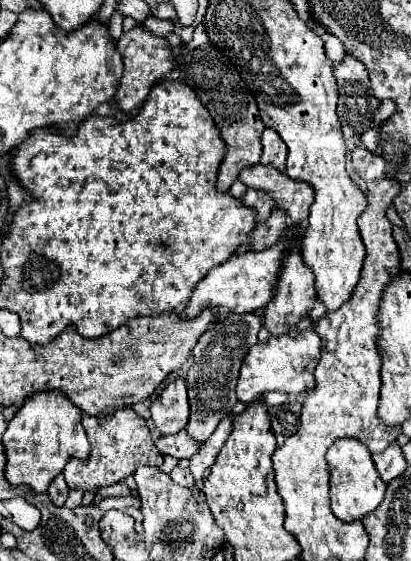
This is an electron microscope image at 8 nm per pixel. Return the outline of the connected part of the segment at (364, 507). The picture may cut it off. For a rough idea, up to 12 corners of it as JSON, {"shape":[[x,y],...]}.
{"shape":[[337,439],[327,451],[331,511],[363,519],[385,493],[369,449]]}

